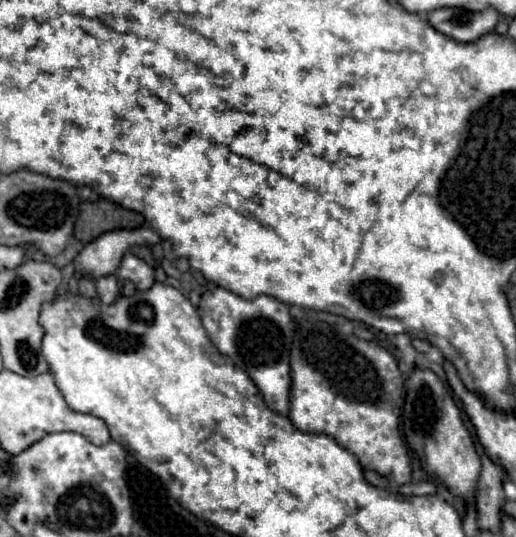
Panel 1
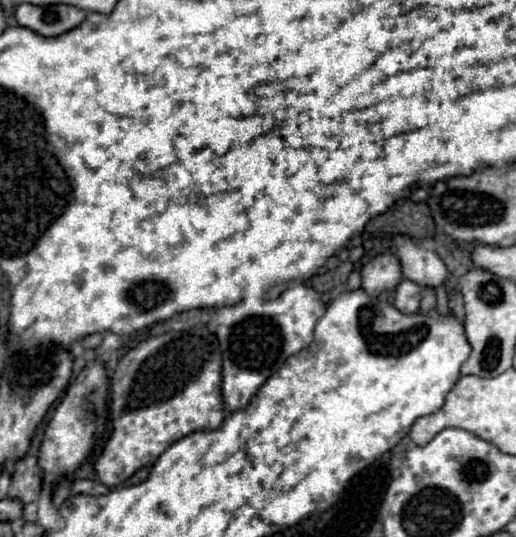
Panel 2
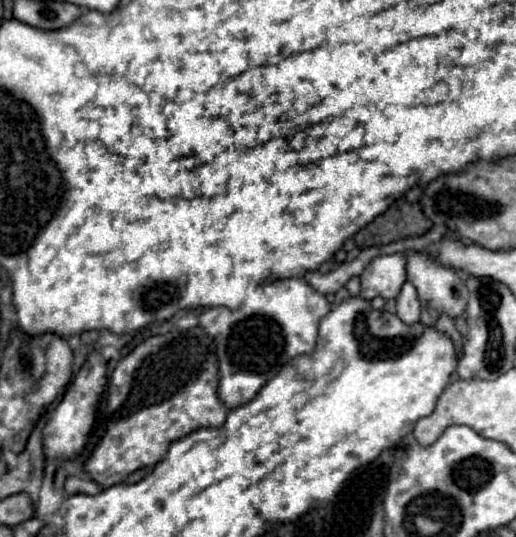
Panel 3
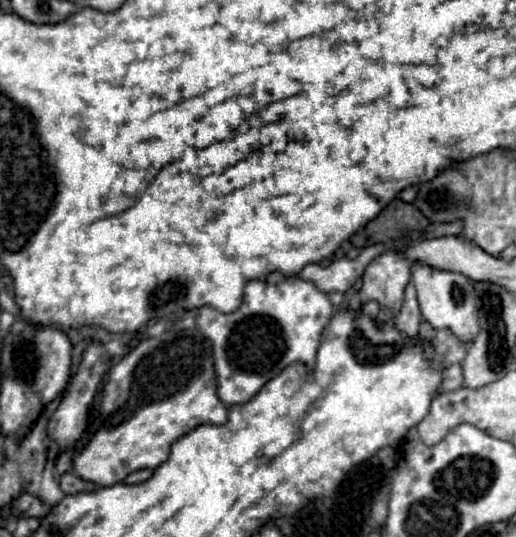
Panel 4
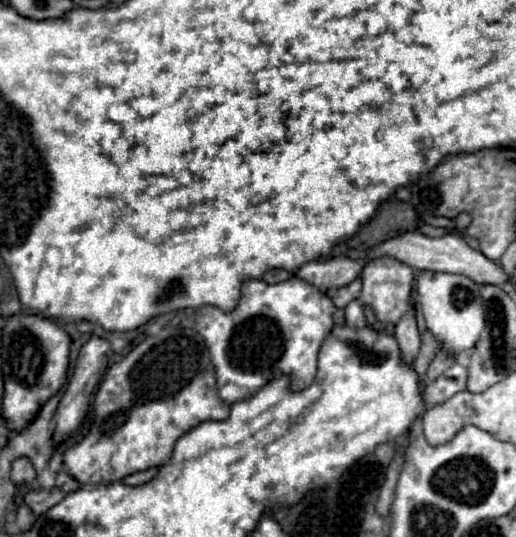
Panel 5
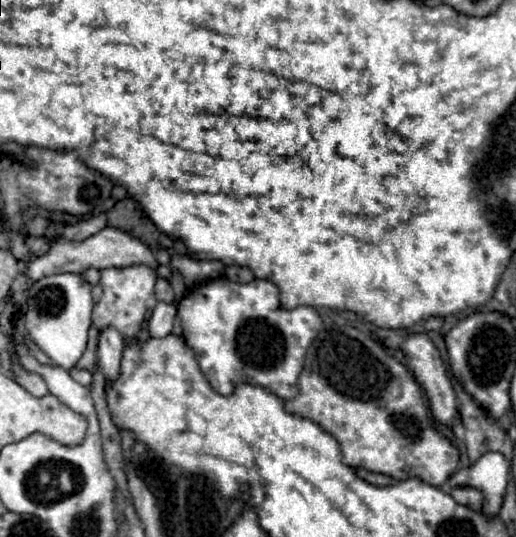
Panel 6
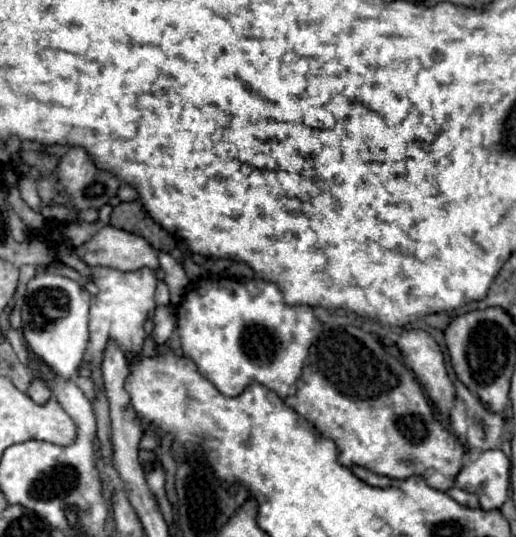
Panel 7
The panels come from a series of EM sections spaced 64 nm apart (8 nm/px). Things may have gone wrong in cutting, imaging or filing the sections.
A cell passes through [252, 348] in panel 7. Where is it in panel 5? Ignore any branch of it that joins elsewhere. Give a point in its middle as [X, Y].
[277, 330]

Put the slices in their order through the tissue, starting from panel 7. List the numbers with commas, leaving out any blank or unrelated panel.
7, 6, 5, 4, 3, 2, 1

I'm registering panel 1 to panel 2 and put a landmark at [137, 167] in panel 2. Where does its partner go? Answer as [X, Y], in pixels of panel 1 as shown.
[378, 167]

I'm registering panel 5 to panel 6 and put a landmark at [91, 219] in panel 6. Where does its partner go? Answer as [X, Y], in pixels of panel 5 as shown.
[424, 219]

